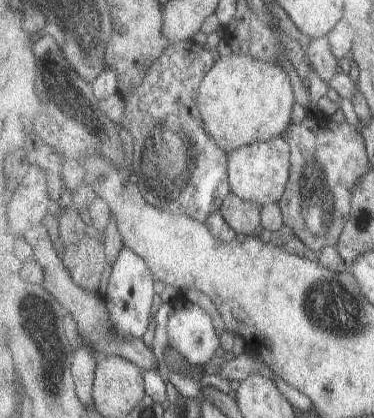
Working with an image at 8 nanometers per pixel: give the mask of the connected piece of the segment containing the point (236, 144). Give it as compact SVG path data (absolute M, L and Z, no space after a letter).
M232 55L221 57L220 62L208 73L200 89L200 110L207 131L230 154L239 148L259 142L268 142L283 137L295 120L295 104L298 103L292 78L280 65L271 65L262 59L250 55Z

